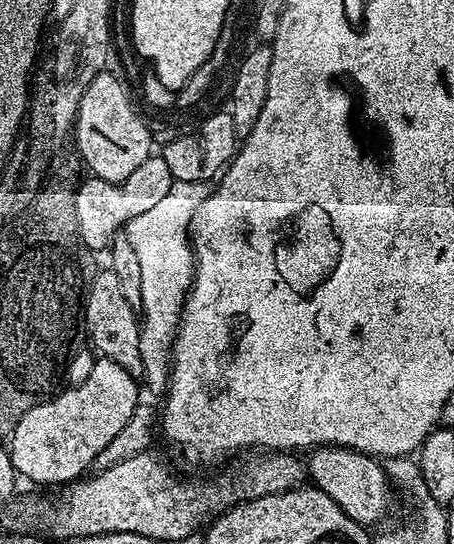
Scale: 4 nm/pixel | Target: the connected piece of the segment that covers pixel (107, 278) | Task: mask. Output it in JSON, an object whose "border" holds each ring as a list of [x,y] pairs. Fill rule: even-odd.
{"border":[[[103,269],[96,275],[85,289],[85,296],[81,301],[81,321],[87,324],[87,337],[91,345],[102,356],[113,359],[129,375],[135,378],[142,378],[143,368],[141,367],[141,347],[139,346],[139,330],[141,328],[140,318],[137,316],[137,309],[127,302],[123,294],[123,285],[119,277],[111,269]],[[136,313],[136,317],[135,317]]]}

